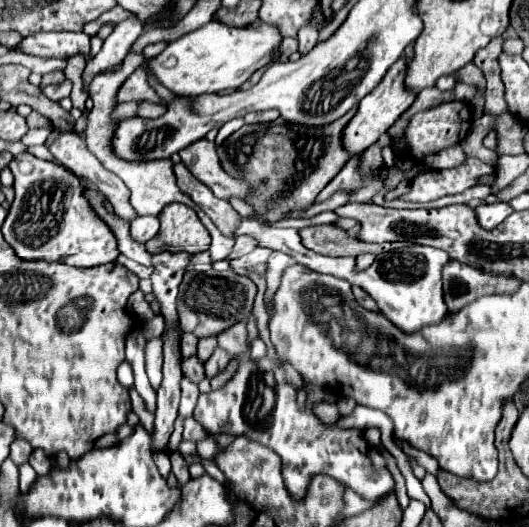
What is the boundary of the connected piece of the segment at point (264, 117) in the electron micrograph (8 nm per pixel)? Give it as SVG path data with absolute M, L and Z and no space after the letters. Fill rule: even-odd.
M270 109L270 111L260 111L260 113L248 113L244 117L246 123L270 123L274 119L278 119L278 111L276 109Z

